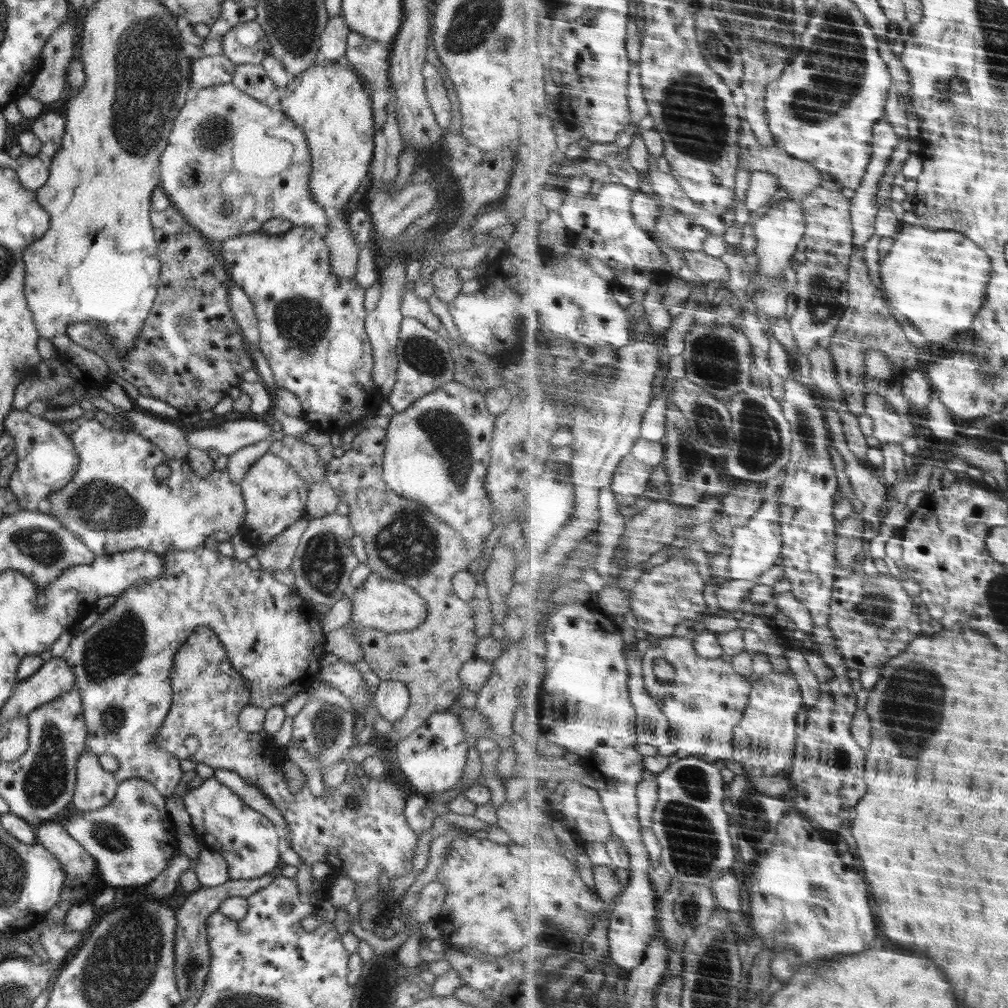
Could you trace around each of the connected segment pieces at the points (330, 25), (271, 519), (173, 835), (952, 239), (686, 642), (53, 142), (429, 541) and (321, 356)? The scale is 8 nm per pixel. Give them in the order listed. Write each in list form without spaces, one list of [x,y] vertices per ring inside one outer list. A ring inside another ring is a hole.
[[[342,16],[328,20],[320,36],[319,54],[324,55],[325,62],[336,62],[345,56],[347,49],[348,25]]]
[[[270,452],[253,464],[239,485],[246,503],[244,524],[249,530],[248,536],[254,538],[257,545],[267,543],[293,522],[305,517],[309,484],[300,480],[282,458]]]
[[[131,778],[117,786],[114,798],[106,806],[101,806],[92,812],[79,811],[68,818],[64,827],[66,832],[97,860],[99,873],[106,885],[110,887],[147,885],[168,868],[169,862],[175,857],[179,848],[178,832],[167,813],[165,802],[166,798],[154,788],[151,782],[141,778]]]
[[[904,224],[894,239],[890,252],[880,261],[885,296],[891,306],[904,314],[935,348],[953,340],[956,333],[972,329],[989,298],[988,284],[995,270],[987,250],[957,230],[928,230],[920,224]]]
[[[688,630],[688,636],[668,637],[668,642],[674,642],[680,650],[690,650],[692,654],[686,654],[686,660],[670,660],[670,664],[676,666],[678,676],[674,684],[656,682],[658,676],[654,676],[654,652],[656,658],[670,658],[672,648],[664,648],[665,639],[661,639],[656,650],[649,649],[644,655],[646,662],[646,686],[652,696],[664,696],[656,698],[658,706],[670,716],[672,722],[672,740],[680,750],[686,750],[689,755],[696,755],[708,759],[708,762],[732,758],[735,755],[735,729],[743,721],[744,713],[751,701],[751,692],[754,681],[740,674],[733,665],[733,661],[725,661],[724,657],[719,659],[704,658],[696,648],[698,635]]]
[[[48,108],[34,119],[30,130],[40,139],[39,156],[48,162],[60,148],[65,131],[65,118]]]
[[[373,423],[362,430],[352,440],[352,448],[340,458],[333,457],[328,465],[330,488],[336,492],[337,502],[350,507],[348,518],[353,534],[359,533],[364,541],[371,572],[380,574],[393,582],[402,582],[411,586],[427,604],[426,620],[411,631],[403,633],[387,633],[376,629],[360,629],[356,634],[357,642],[363,649],[363,660],[378,675],[380,680],[399,680],[406,685],[409,692],[409,708],[407,712],[393,723],[392,732],[387,734],[397,748],[397,744],[412,734],[432,714],[443,713],[455,709],[457,696],[461,691],[459,670],[464,662],[476,657],[475,650],[478,638],[475,633],[475,622],[472,607],[456,593],[455,579],[459,571],[468,570],[470,565],[467,548],[461,534],[458,534],[448,523],[428,511],[428,507],[420,505],[412,499],[396,495],[382,481],[384,452],[386,450],[386,432]]]
[[[298,225],[280,235],[257,231],[222,243],[225,269],[254,305],[260,331],[259,348],[268,360],[275,382],[298,397],[305,417],[312,424],[326,420],[333,426],[329,434],[337,432],[342,437],[365,416],[376,414],[383,396],[372,380],[373,348],[365,331],[368,313],[364,308],[365,288],[356,281],[339,279],[331,271],[330,253],[320,233]]]

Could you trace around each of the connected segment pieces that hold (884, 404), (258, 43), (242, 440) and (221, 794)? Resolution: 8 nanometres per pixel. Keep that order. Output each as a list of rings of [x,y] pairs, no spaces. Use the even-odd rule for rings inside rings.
[[[868,394],[866,412],[875,420],[873,435],[881,445],[902,445],[908,438],[918,434],[915,422],[910,414],[900,414],[888,397],[881,394]]]
[[[256,21],[236,25],[222,39],[223,54],[235,66],[241,64],[258,64],[271,54],[271,44],[264,30]]]
[[[238,419],[221,423],[216,428],[186,432],[186,441],[191,448],[206,452],[216,450],[219,455],[230,457],[244,446],[273,439],[276,432],[277,427],[268,426],[264,421]]]
[[[216,777],[204,779],[197,788],[181,797],[184,808],[191,816],[195,836],[207,847],[223,854],[229,878],[250,880],[269,874],[278,866],[280,837],[265,815],[258,813]]]

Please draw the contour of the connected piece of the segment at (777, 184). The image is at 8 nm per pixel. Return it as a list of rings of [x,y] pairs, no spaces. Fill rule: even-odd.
[[[753,171],[747,191],[746,204],[750,212],[768,207],[776,192],[784,188],[781,178],[770,171]]]

